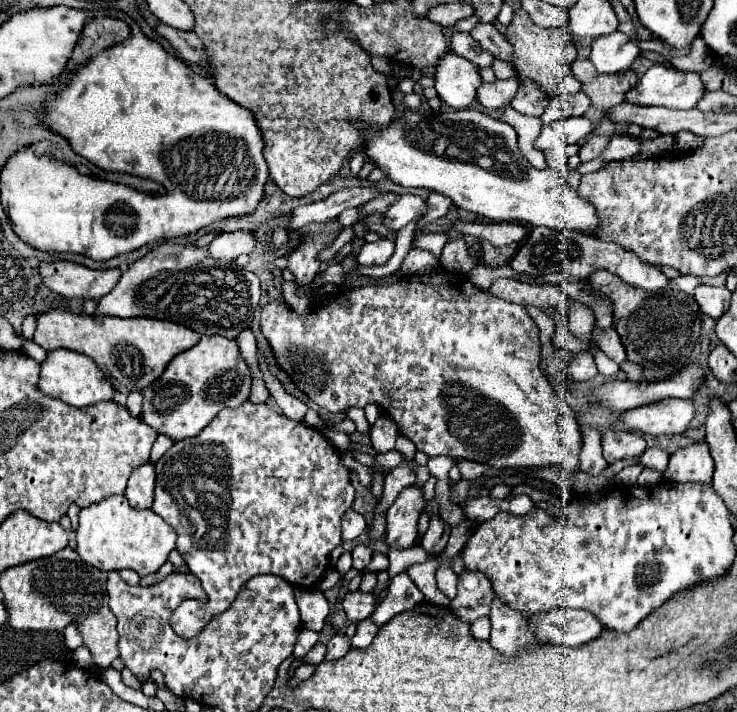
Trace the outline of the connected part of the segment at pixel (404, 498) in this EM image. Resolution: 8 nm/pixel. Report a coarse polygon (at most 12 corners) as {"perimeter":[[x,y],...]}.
{"perimeter":[[405,486],[387,510],[387,544],[417,542],[423,490]]}

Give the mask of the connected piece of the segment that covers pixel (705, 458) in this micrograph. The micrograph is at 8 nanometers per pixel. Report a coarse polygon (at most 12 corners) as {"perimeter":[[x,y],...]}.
{"perimeter":[[705,442],[671,454],[665,478],[703,482],[713,478]]}

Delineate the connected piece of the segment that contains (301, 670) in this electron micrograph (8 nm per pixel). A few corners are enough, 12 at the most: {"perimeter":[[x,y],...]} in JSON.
{"perimeter":[[311,664],[299,666],[295,676],[289,680],[291,688],[311,678],[315,666]]}

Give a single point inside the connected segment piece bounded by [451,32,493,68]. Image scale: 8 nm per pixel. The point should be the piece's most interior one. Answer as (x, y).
(461, 43)

